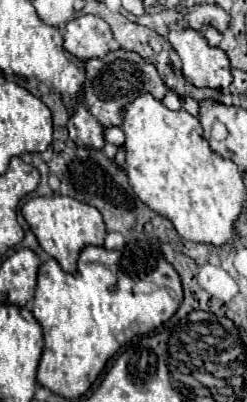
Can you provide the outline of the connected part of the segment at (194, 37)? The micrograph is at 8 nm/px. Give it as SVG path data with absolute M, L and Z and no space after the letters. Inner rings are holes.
M173 27L167 39L181 59L183 75L195 87L227 89L231 85L231 65L227 53L219 47L209 47L201 33Z

